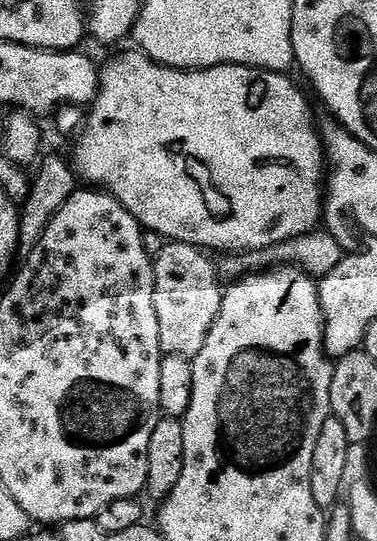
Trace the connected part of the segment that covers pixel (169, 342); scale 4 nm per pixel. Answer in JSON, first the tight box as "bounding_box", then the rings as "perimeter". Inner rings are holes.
{"bounding_box":[154,242,224,360],"perimeter":[[[168,242],[165,250],[155,255],[156,287],[154,308],[158,312],[158,340],[164,354],[182,356],[189,360],[202,352],[206,336],[220,311],[224,290],[216,279],[218,266],[211,262],[209,255],[199,246],[185,242]]]}

